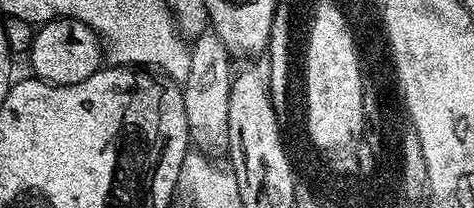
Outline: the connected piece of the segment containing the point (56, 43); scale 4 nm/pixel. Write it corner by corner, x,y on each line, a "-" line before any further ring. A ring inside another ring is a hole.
53,18
36,27
27,60
33,65
32,73
42,82
66,86
79,84
79,80
87,80
87,76
100,69
103,64
101,54
103,58
103,42
92,27
74,18

